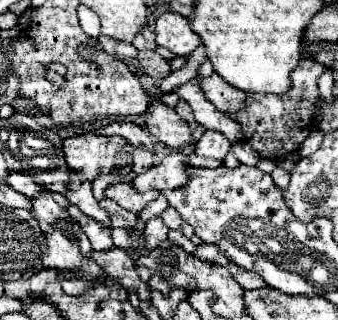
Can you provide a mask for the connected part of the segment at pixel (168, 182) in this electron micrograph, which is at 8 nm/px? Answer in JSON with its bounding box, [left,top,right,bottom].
[131,151,189,191]

